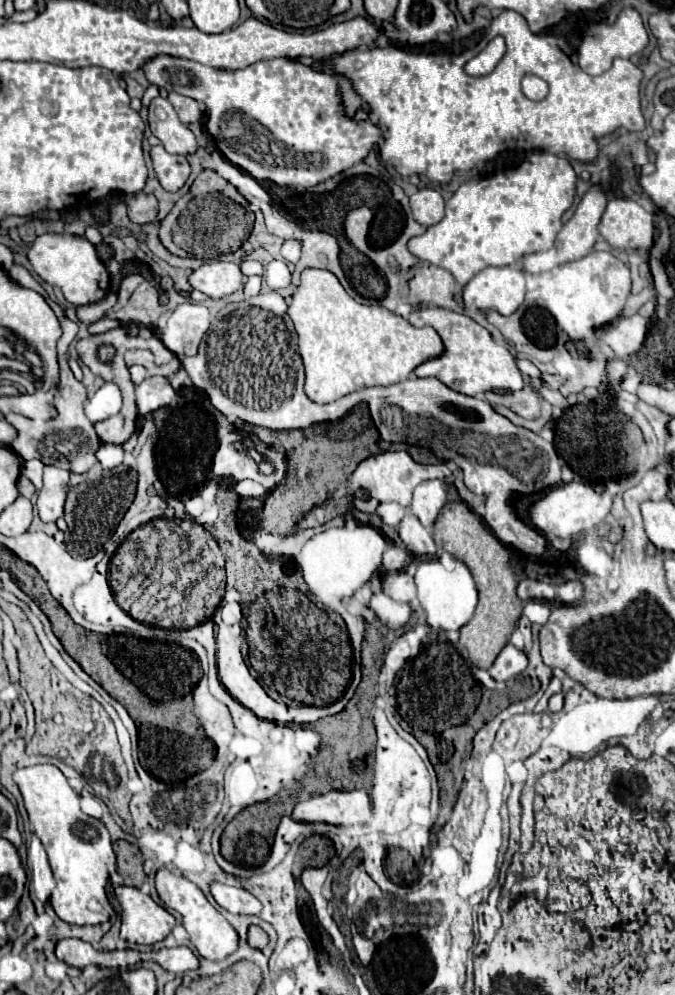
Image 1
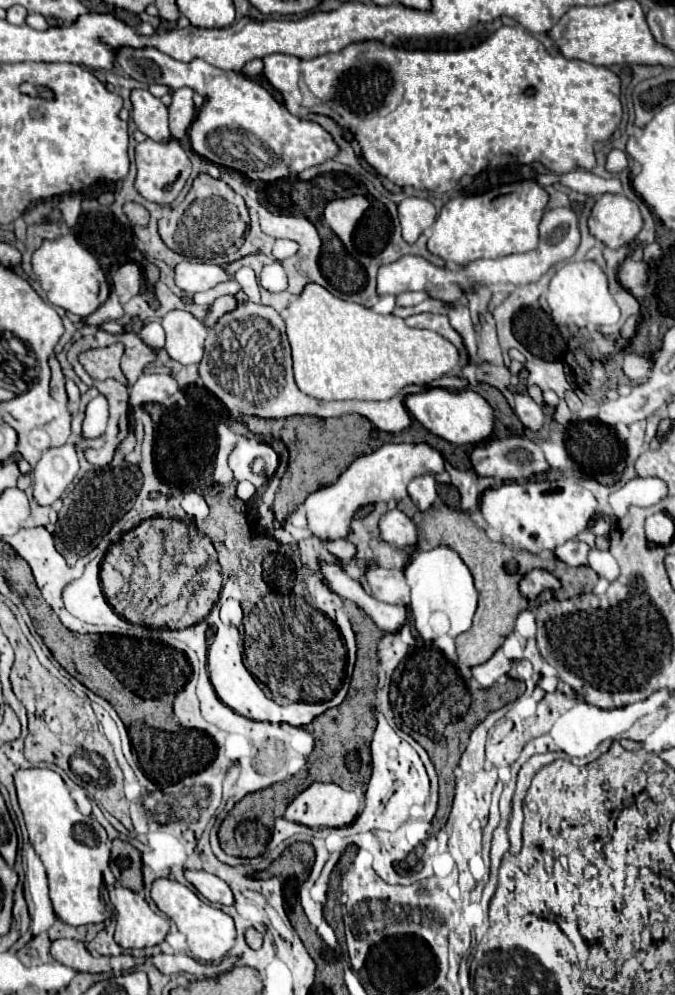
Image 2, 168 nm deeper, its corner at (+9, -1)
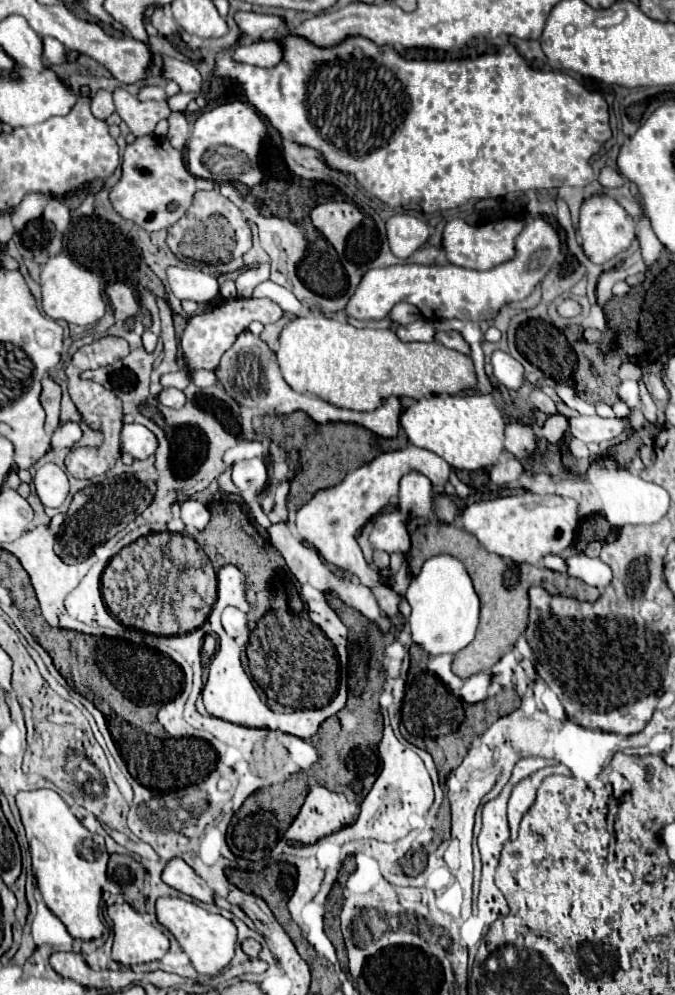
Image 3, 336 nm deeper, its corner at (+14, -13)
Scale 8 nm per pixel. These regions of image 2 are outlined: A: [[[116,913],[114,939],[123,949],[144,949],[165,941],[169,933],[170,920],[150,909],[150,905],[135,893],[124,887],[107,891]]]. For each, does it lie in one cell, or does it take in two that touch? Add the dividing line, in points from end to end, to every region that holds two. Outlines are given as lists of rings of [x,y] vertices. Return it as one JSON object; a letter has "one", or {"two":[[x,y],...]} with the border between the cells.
{"A":"one"}

